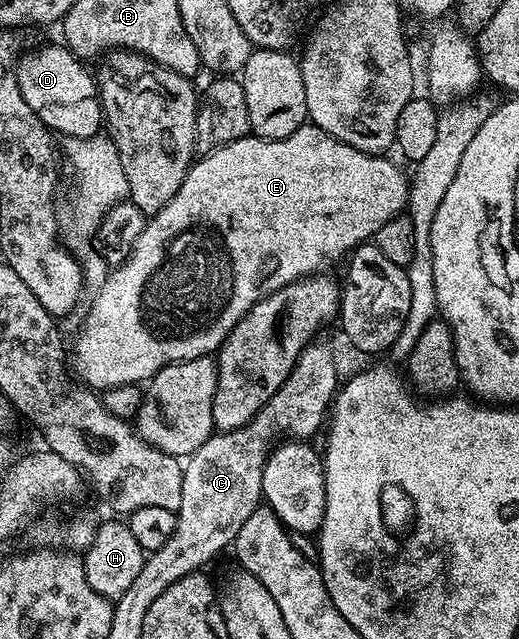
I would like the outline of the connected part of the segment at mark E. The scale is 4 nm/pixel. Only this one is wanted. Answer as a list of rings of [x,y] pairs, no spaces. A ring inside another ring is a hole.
[[[312,125],[299,128],[295,133],[291,133],[291,137],[286,139],[246,137],[225,143],[222,147],[202,154],[190,166],[183,185],[179,185],[175,197],[171,197],[171,201],[166,207],[146,222],[129,256],[121,264],[114,266],[109,271],[111,272],[110,275],[106,274],[101,286],[96,288],[94,295],[97,296],[94,297],[93,304],[90,305],[89,312],[85,315],[85,324],[78,329],[77,340],[73,343],[72,374],[74,371],[82,379],[80,382],[86,388],[101,393],[111,387],[144,384],[152,379],[155,373],[159,373],[159,369],[163,369],[169,363],[213,355],[223,340],[231,333],[231,329],[235,329],[237,322],[260,299],[264,299],[265,296],[275,293],[299,279],[307,279],[310,275],[328,272],[332,263],[339,262],[341,258],[342,262],[354,247],[360,247],[361,244],[370,242],[379,229],[386,227],[392,219],[397,218],[406,210],[409,201],[410,180],[406,173],[404,175],[391,160],[385,158],[384,154],[368,155],[363,153],[359,149],[331,137],[323,129]],[[137,279],[154,279],[157,283],[165,284],[158,291],[137,291]]]

